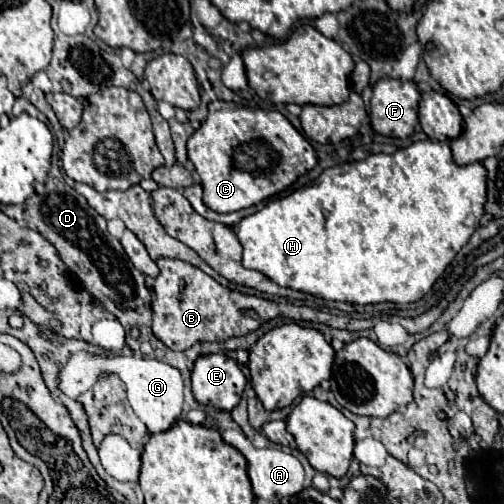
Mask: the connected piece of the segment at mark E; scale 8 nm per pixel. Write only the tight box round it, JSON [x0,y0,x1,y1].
[191,352,247,410]

